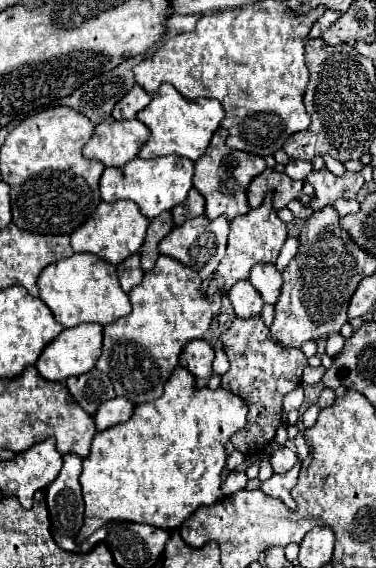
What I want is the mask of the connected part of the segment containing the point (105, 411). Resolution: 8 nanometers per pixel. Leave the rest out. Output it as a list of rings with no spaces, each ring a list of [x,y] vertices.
[[[112,398],[104,402],[98,412],[94,414],[94,422],[98,430],[106,430],[110,426],[116,426],[120,422],[126,422],[132,416],[134,404],[128,402],[126,398]]]

